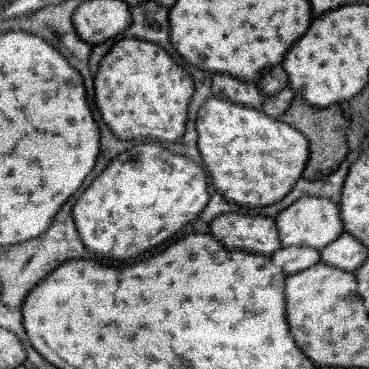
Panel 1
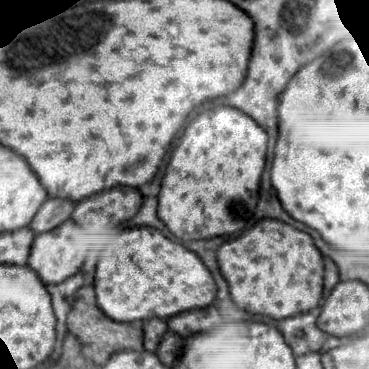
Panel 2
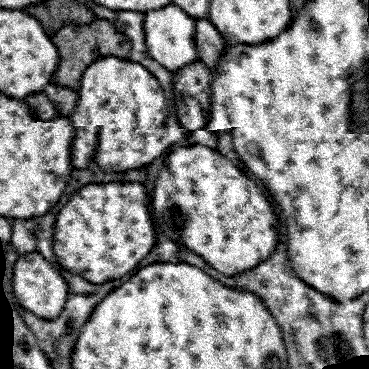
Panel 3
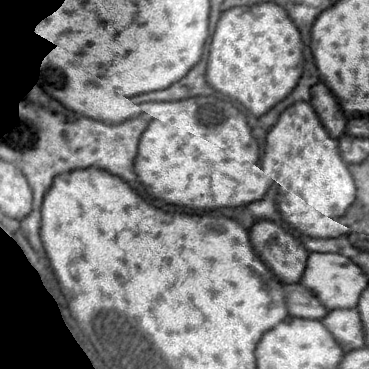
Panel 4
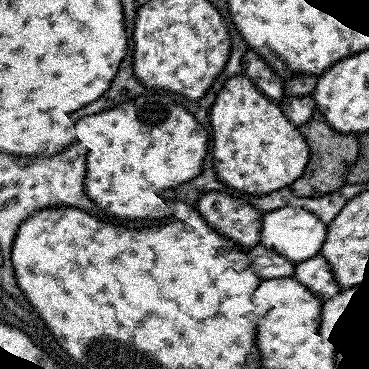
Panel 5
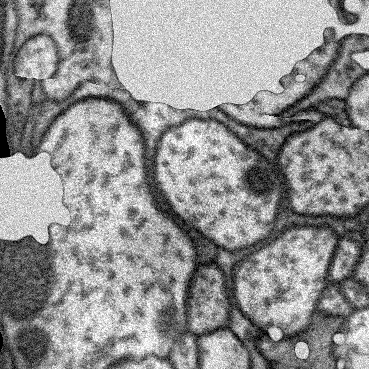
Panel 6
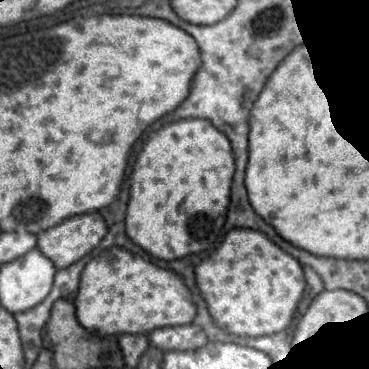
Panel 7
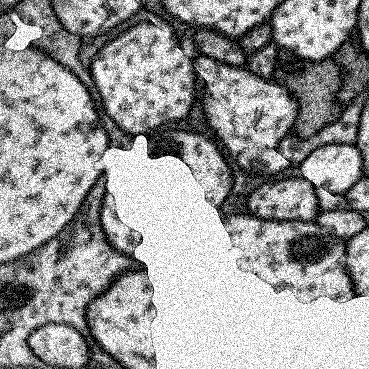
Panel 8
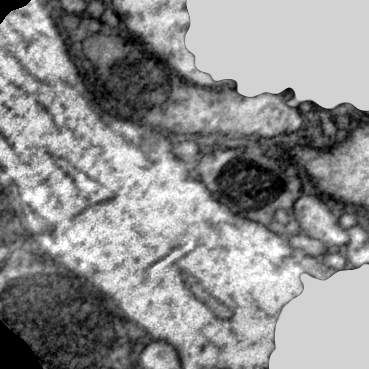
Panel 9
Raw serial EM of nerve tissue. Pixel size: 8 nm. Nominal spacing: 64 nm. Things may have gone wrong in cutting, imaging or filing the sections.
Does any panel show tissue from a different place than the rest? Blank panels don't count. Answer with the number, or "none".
9

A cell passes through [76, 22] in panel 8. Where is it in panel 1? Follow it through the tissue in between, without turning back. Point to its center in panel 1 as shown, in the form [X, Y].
[99, 18]

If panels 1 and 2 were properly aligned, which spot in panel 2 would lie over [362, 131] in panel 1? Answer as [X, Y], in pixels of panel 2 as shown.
[66, 355]

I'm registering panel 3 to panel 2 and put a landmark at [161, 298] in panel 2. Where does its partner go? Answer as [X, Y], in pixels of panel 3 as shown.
[91, 116]

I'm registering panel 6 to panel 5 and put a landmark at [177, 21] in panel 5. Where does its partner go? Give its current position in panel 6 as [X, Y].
[351, 157]

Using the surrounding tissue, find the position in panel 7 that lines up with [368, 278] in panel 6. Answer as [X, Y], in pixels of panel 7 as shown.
[168, 368]

